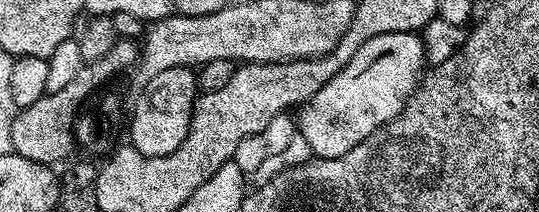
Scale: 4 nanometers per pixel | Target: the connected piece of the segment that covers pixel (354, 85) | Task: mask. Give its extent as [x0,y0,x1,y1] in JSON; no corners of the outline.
[295,32,426,160]

